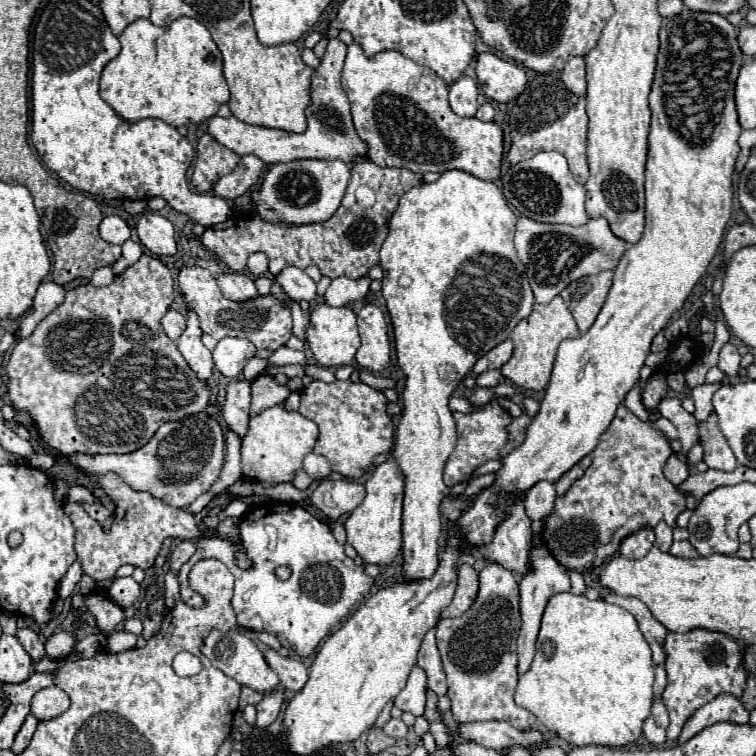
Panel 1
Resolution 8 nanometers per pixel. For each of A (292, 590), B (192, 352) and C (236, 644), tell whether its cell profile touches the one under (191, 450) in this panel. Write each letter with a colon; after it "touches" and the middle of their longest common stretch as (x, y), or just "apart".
A: apart
B: apart
C: apart

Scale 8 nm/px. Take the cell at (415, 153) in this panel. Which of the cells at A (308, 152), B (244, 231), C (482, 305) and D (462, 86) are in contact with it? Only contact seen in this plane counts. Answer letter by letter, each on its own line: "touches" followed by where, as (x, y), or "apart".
A: touches (349, 104)
B: touches (392, 166)
C: touches (470, 174)
D: touches (452, 108)

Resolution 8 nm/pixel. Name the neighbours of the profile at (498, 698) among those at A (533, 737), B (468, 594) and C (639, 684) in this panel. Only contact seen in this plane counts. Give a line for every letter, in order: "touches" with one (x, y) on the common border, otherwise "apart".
A: touches (499, 719)
B: touches (470, 605)
C: touches (521, 706)

